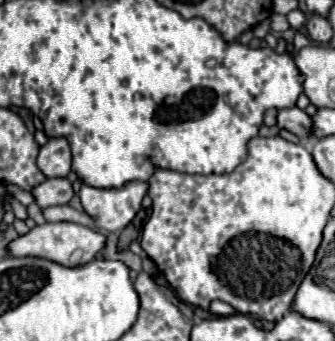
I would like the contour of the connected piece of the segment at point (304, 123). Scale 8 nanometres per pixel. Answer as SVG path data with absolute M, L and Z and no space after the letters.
M298 107L280 109L276 121L278 121L278 127L292 131L292 133L298 135L300 139L306 139L306 137L308 137L308 133L310 133L310 125L312 125L310 117L308 117L302 109L298 109Z

